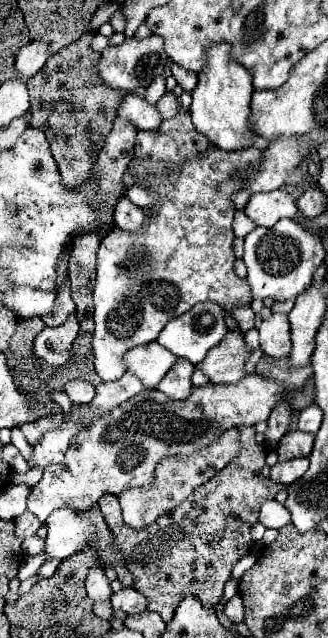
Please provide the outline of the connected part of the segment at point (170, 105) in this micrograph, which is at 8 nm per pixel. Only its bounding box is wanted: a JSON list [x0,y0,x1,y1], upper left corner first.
[156,92,180,118]

